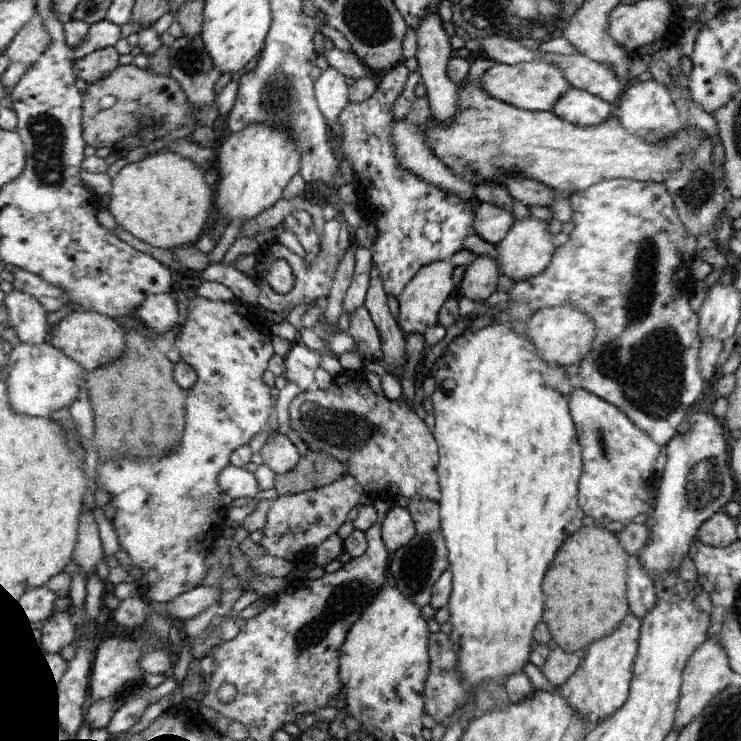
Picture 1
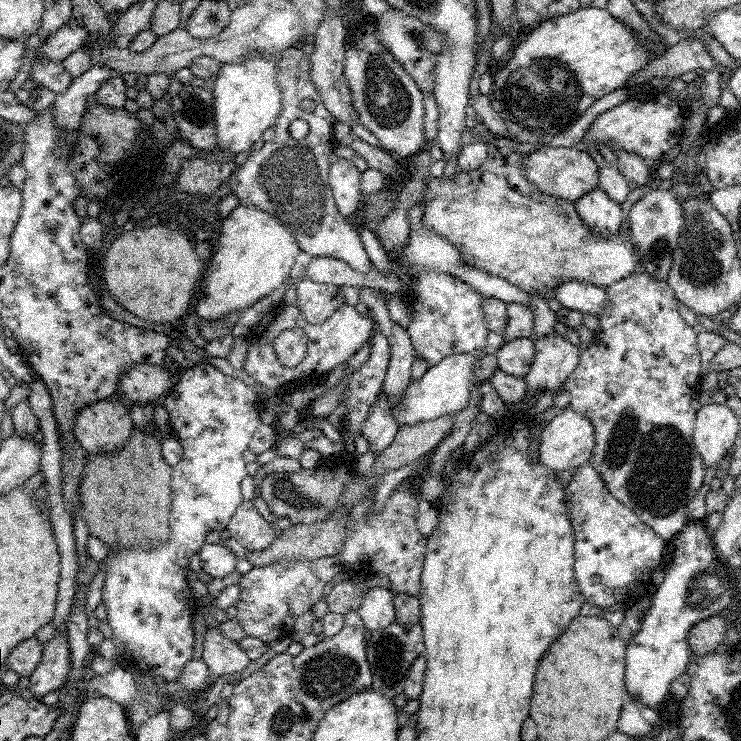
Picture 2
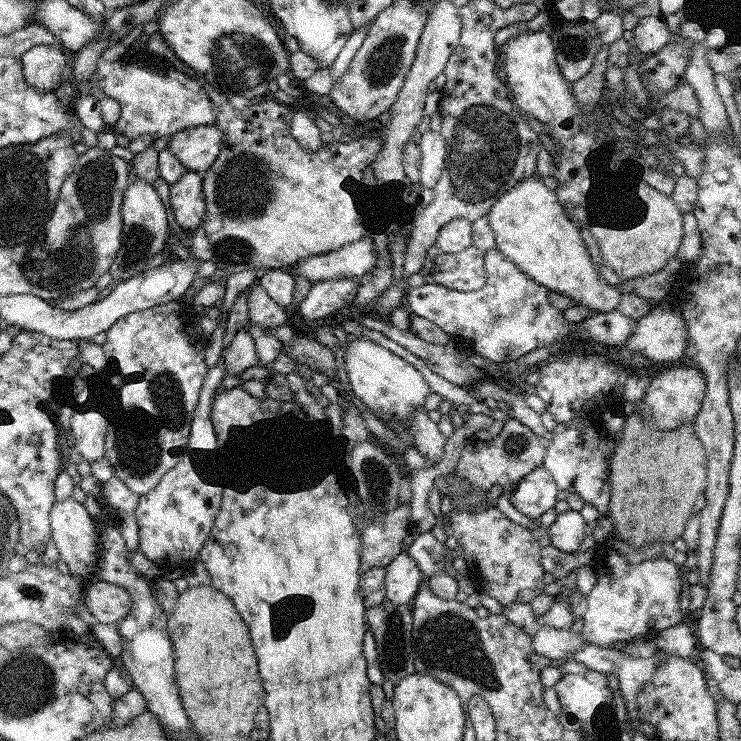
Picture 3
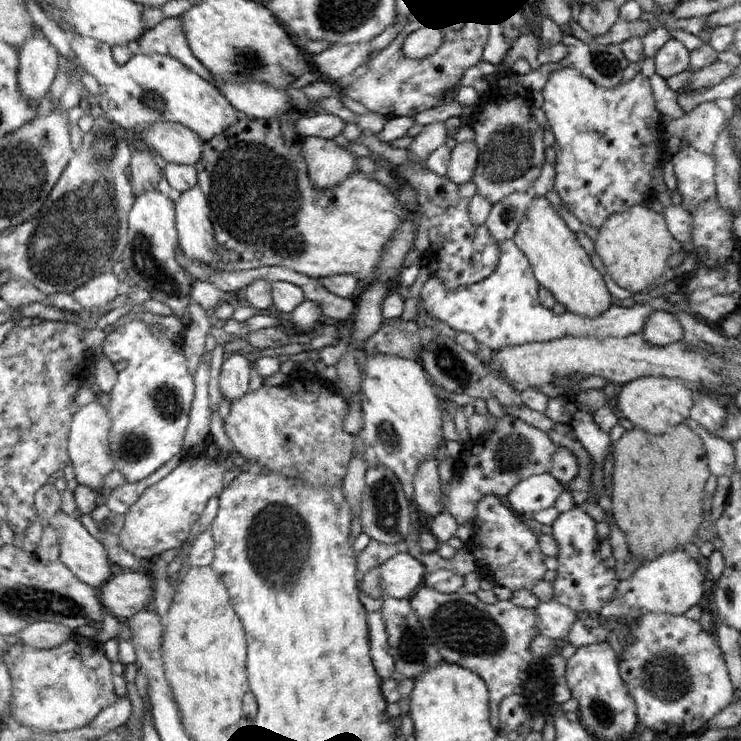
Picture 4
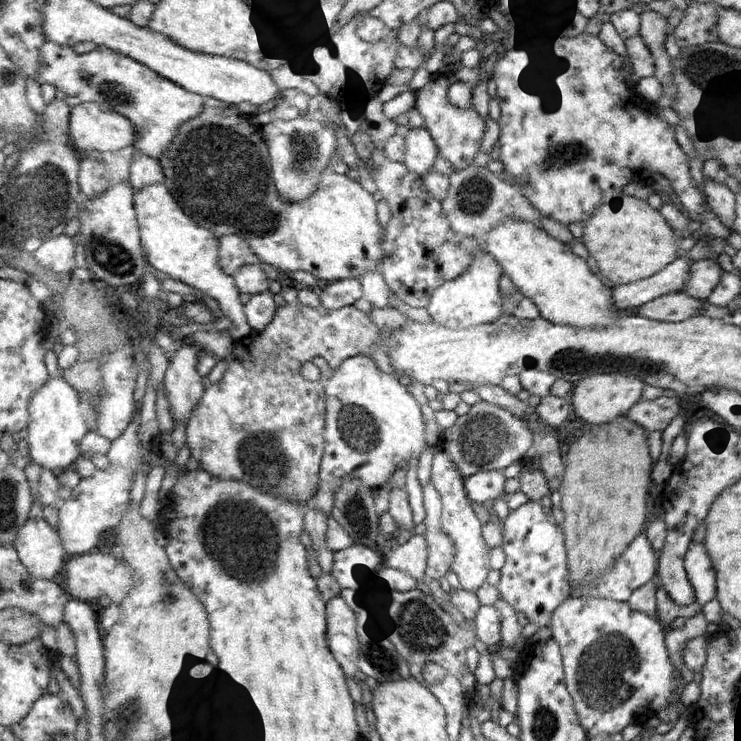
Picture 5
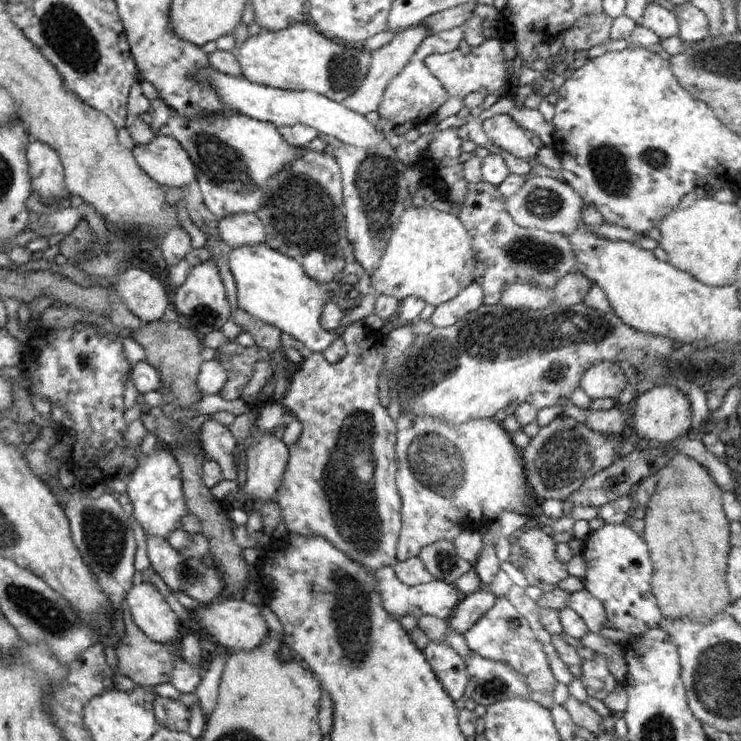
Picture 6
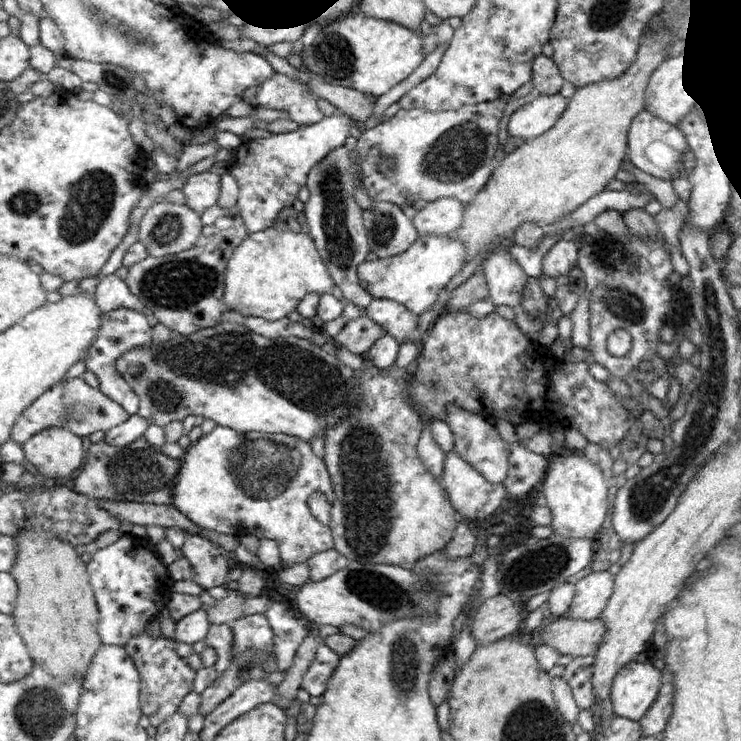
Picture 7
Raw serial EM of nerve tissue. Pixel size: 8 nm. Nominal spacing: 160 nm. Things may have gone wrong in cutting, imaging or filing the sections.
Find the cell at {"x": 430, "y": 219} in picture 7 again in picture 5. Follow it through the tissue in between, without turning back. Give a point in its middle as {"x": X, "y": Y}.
{"x": 144, "y": 171}

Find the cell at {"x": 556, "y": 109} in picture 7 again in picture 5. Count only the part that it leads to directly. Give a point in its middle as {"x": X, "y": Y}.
{"x": 94, "y": 126}

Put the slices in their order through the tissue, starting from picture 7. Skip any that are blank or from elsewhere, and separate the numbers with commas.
7, 6, 5, 4, 3, 2, 1

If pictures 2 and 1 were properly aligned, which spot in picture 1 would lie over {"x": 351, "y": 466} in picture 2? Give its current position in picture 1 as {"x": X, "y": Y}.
{"x": 357, "y": 389}

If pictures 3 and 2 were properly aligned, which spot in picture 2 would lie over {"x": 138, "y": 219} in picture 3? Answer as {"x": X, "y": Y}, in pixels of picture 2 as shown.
{"x": 648, "y": 248}

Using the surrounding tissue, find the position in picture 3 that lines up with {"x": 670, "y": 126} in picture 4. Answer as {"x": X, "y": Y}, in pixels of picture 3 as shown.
{"x": 659, "y": 100}

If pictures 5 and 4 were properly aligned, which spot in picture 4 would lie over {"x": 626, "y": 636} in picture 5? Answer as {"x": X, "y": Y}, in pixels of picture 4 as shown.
{"x": 690, "y": 646}

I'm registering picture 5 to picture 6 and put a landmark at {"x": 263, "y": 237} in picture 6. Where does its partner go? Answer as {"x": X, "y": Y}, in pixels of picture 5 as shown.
{"x": 185, "y": 195}

